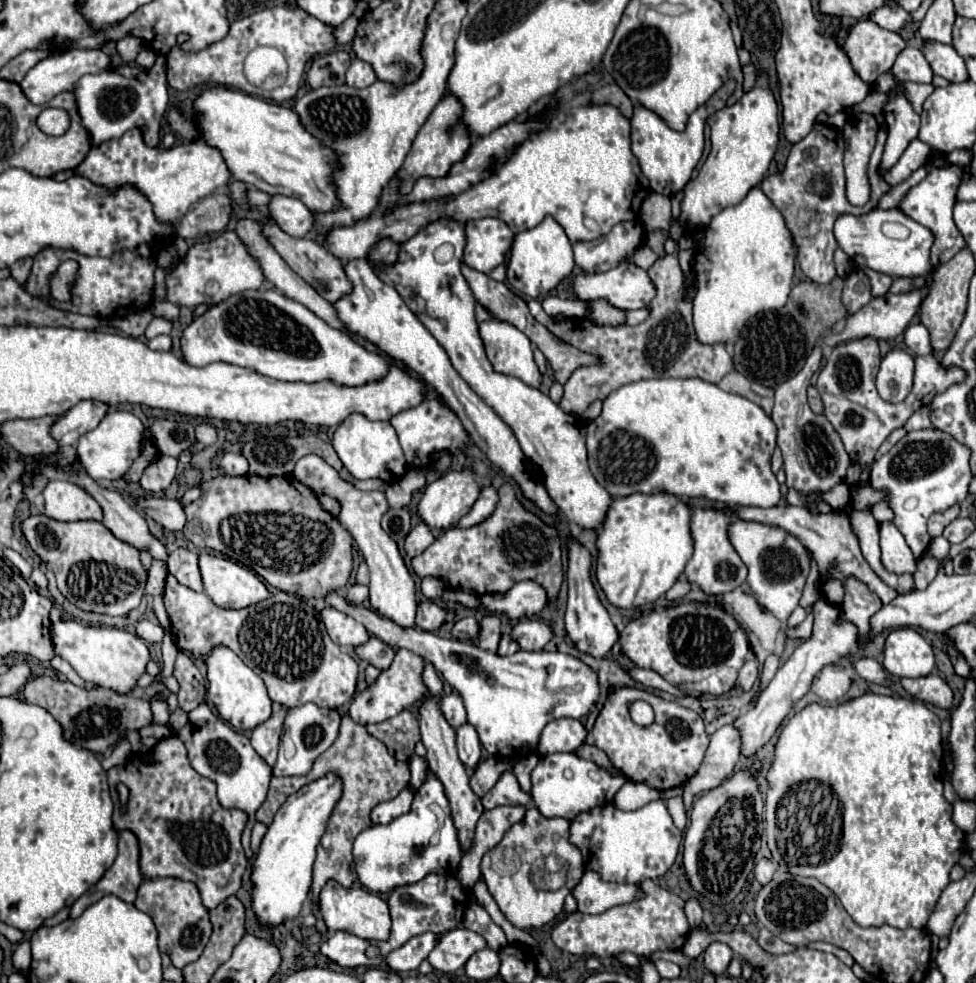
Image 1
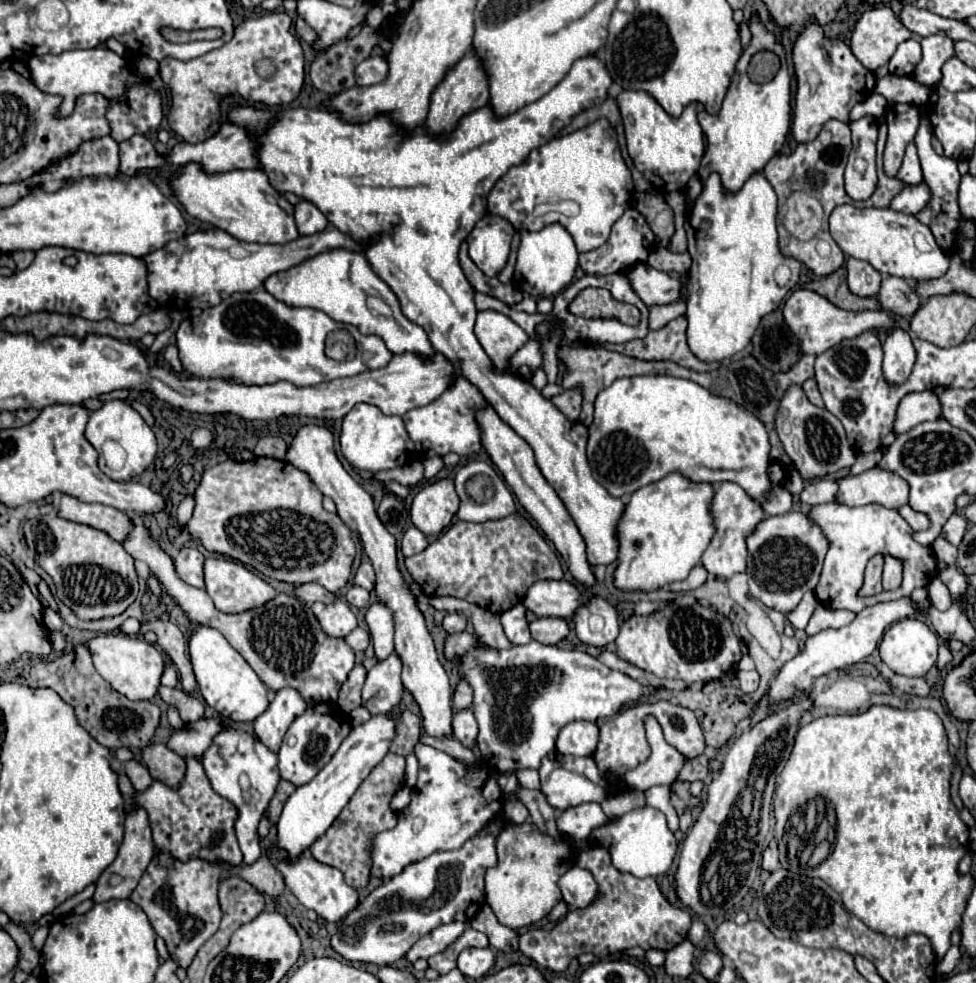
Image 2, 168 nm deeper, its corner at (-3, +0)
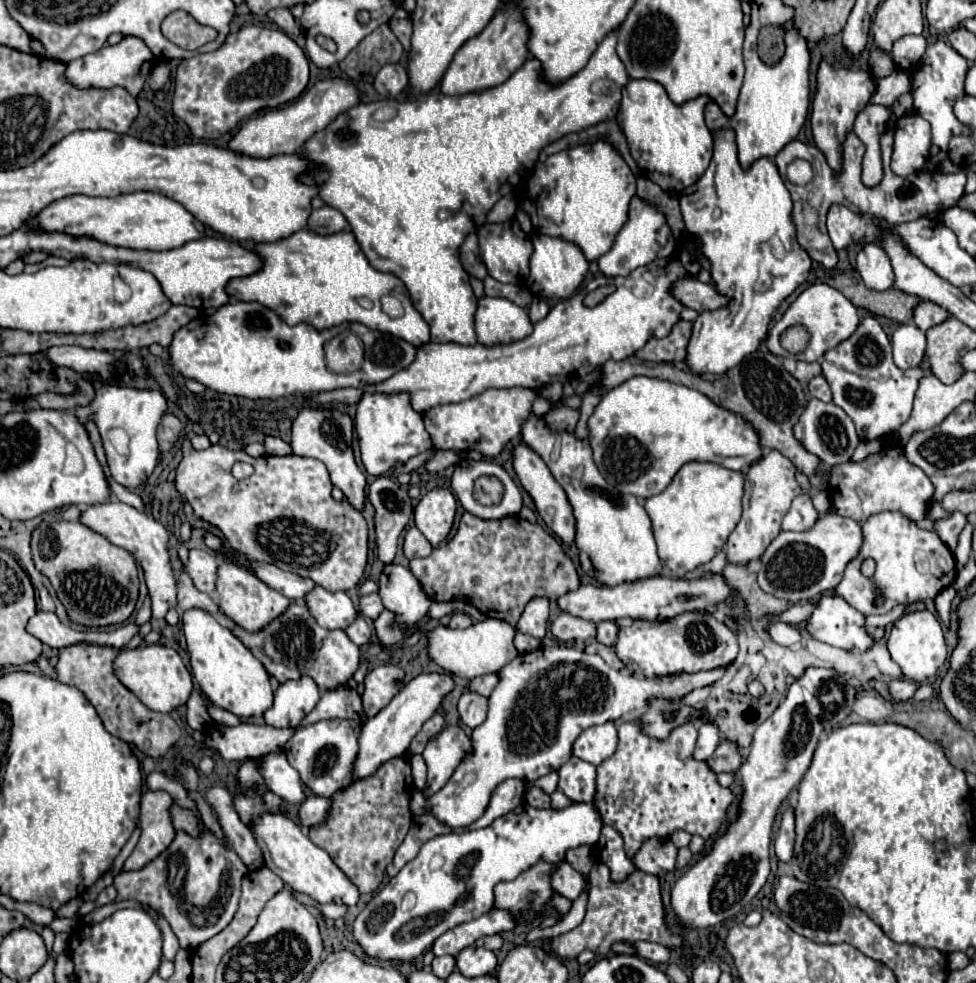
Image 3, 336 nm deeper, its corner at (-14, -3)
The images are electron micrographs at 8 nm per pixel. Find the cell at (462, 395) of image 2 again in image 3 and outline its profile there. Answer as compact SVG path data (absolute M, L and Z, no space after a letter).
M510 388L510 390L486 390L480 396L458 404L434 406L424 412L424 424L432 436L436 450L478 450L484 456L498 456L500 450L522 432L522 424L530 416L532 402L538 396L530 388Z

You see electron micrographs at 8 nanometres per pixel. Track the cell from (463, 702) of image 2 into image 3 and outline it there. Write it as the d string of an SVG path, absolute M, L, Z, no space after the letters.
M486 674L486 676L480 676L480 678L474 678L470 682L470 688L482 696L490 696L490 692L494 690L498 682L498 674Z

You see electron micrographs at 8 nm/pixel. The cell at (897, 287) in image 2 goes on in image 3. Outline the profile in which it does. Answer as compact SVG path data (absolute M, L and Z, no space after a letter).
M922 302L922 304L916 306L916 310L914 310L914 324L916 324L920 330L924 330L924 332L926 332L928 328L944 322L946 318L950 318L950 314L948 314L944 308L940 308L938 304L934 304L934 302Z

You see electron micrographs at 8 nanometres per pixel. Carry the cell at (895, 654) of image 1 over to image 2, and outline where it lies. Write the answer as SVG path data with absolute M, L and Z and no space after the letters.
M903 619L885 631L883 641L879 643L879 653L883 663L887 663L895 673L923 677L937 663L937 635L919 619Z

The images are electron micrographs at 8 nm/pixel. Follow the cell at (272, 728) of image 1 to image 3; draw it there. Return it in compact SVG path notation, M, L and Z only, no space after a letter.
M312 678L282 682L274 692L274 704L264 712L266 724L274 728L294 728L318 704L320 690Z

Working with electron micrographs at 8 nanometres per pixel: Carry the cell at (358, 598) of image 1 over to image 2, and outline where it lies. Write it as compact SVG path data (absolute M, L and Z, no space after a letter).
M353 585L349 591L347 591L347 601L349 601L349 605L353 605L353 607L365 607L367 603L369 603L369 599L371 599L371 593L367 591L367 589L363 589L363 587L357 587L357 585Z

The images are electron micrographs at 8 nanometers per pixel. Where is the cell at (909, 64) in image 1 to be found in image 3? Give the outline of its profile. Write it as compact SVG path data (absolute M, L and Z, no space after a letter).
M904 36L892 46L892 58L900 70L914 70L924 56L926 38L924 36Z

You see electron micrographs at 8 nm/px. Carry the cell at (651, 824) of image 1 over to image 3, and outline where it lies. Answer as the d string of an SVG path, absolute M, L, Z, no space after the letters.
M650 838L642 844L640 852L634 856L634 864L638 870L660 878L674 870L676 852L678 852L678 848L670 840Z

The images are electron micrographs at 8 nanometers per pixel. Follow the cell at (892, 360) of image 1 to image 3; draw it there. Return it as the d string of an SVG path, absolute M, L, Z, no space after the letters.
M902 324L892 334L894 362L898 368L908 370L922 362L926 348L926 334L916 324Z

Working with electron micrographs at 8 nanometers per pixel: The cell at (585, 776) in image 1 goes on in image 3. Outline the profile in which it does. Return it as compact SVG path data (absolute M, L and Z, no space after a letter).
M572 756L560 768L558 788L574 802L592 802L596 792L596 768Z

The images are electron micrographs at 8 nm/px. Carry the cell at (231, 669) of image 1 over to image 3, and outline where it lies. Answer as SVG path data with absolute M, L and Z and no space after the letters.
M200 608L186 610L182 616L182 630L186 636L194 680L212 704L240 718L262 716L272 706L272 686L268 682L266 668L228 628L218 624L212 614Z

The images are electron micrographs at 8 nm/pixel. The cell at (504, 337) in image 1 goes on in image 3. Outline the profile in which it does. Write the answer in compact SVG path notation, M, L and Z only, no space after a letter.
M482 296L476 310L476 336L484 346L510 344L526 338L532 332L532 322L524 308L506 298Z

